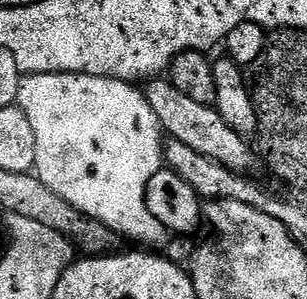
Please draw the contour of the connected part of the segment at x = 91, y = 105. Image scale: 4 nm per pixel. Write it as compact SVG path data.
M27 74L21 79L21 87L17 92L16 106L20 108L31 120L31 132L35 132L35 173L51 192L59 192L67 204L71 204L79 212L83 212L89 218L102 222L107 228L111 228L122 239L134 238L134 243L145 248L161 248L171 239L171 232L151 212L145 203L145 185L163 169L163 131L159 116L151 108L151 104L145 98L144 89L138 88L134 83L104 78L103 76L91 76L90 74Z

